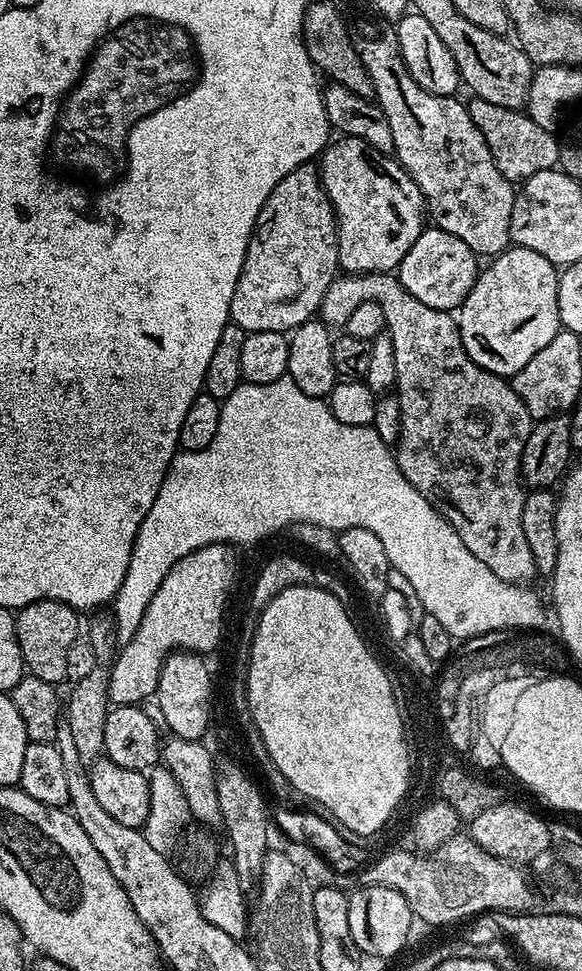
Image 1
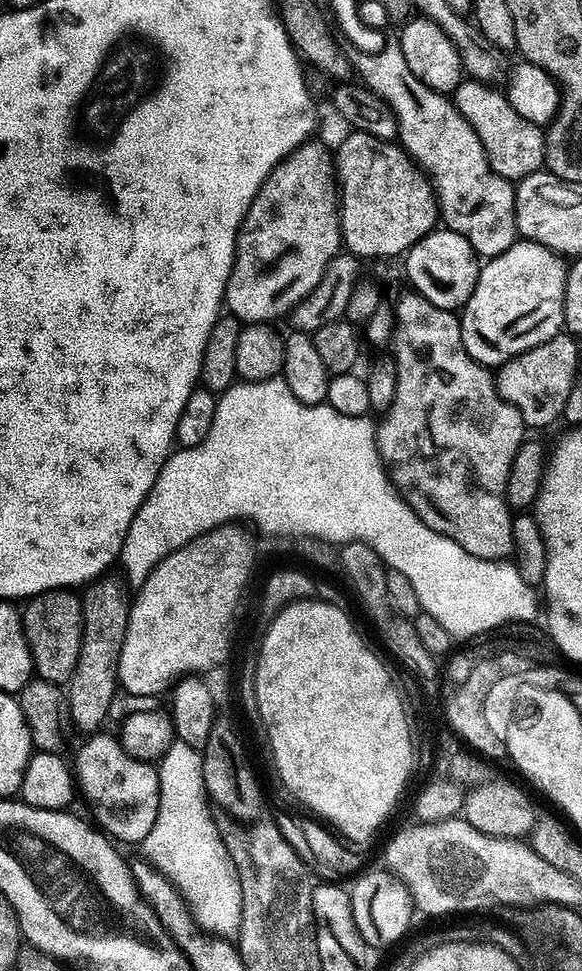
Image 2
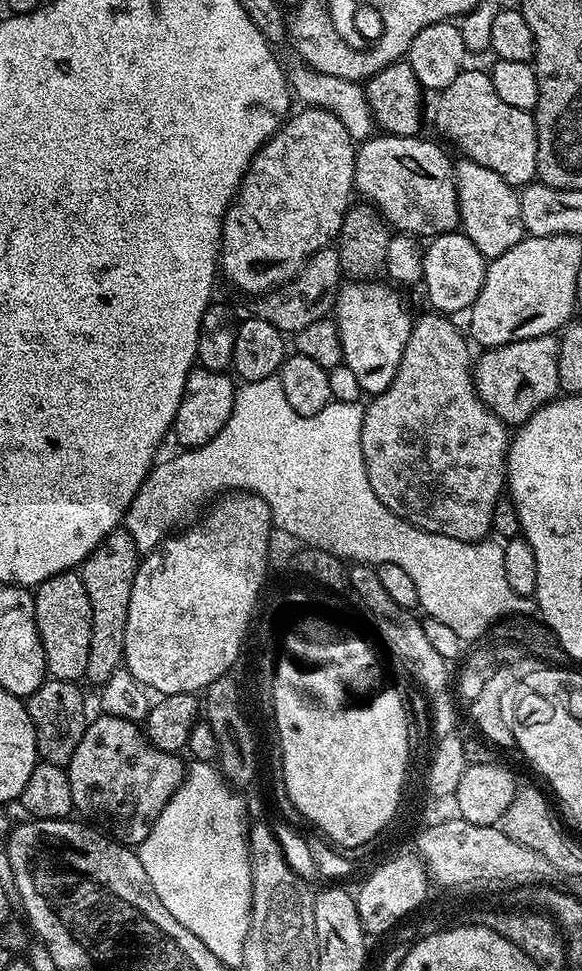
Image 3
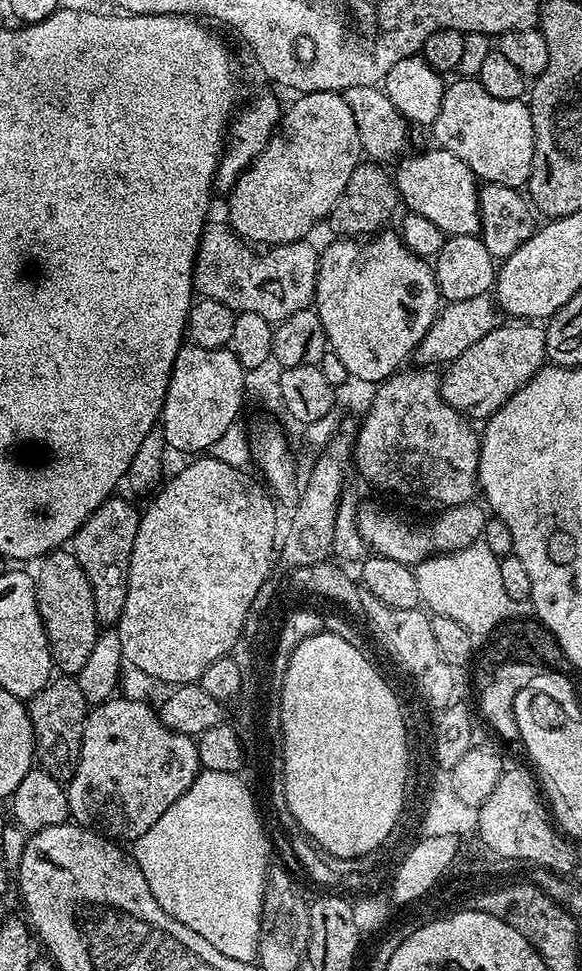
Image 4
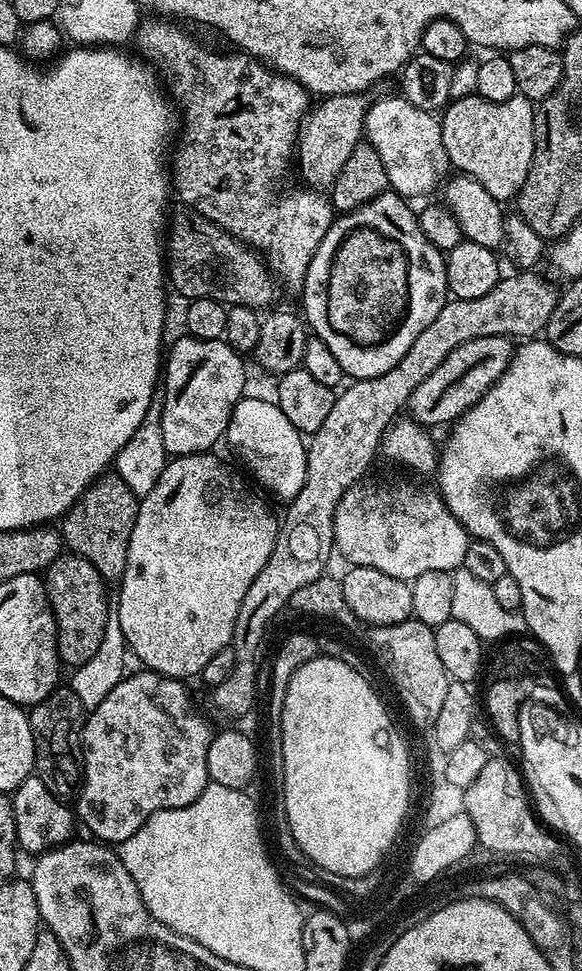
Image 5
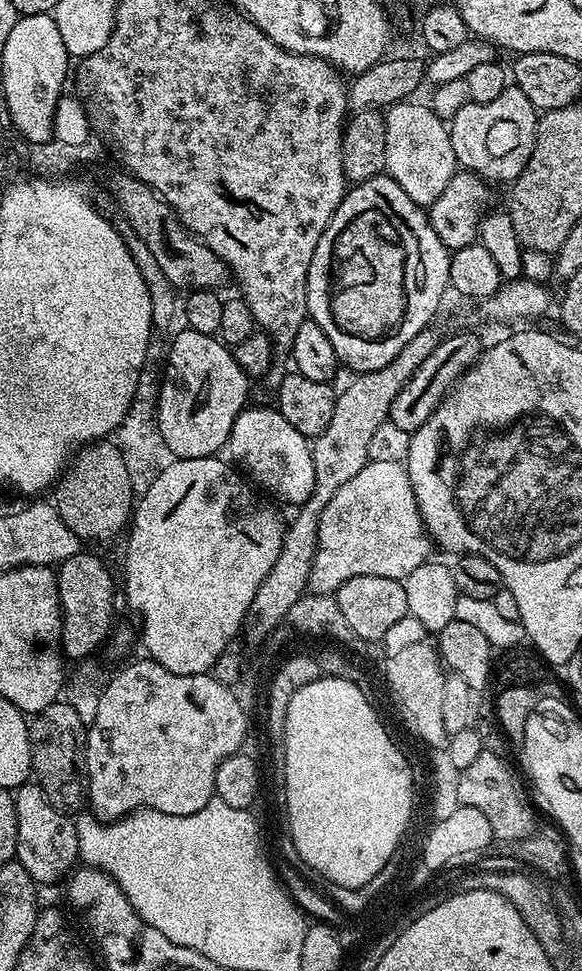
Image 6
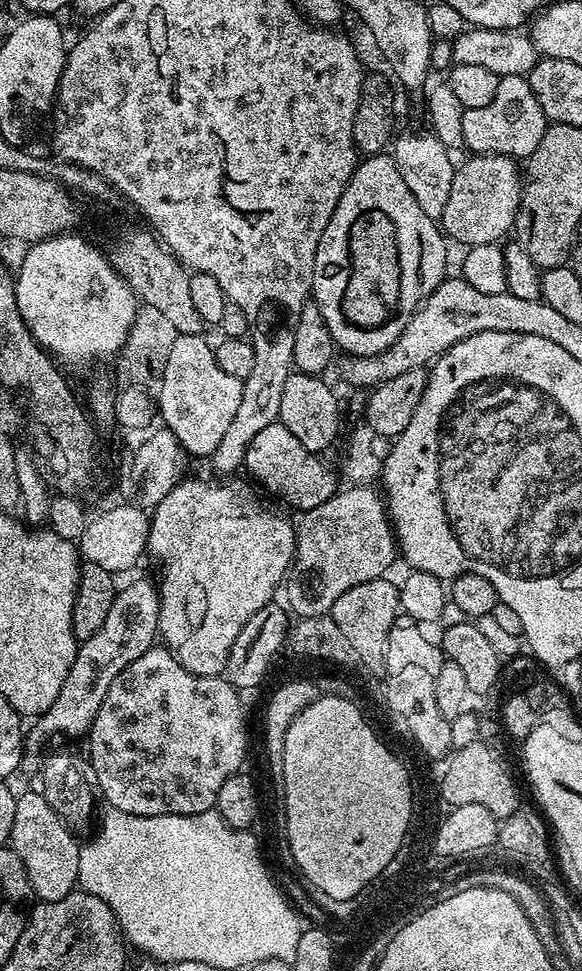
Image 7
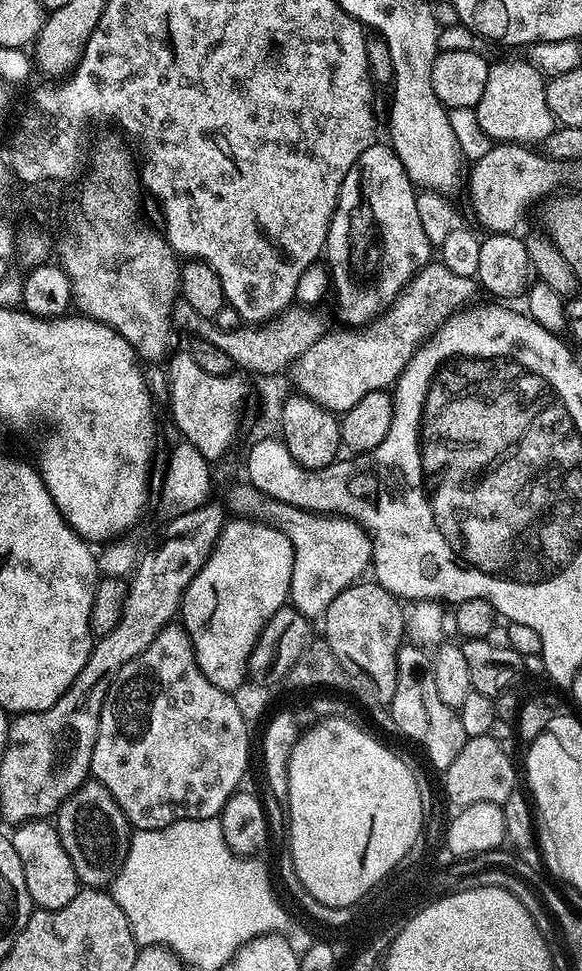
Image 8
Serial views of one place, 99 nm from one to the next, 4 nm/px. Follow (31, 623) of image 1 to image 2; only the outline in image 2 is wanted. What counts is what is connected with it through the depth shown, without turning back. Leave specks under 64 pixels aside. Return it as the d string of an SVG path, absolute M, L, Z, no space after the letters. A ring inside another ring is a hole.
M51 588L49 592L31 597L23 605L22 619L35 675L51 684L67 685L78 666L78 654L82 650L84 605L81 597L66 588Z

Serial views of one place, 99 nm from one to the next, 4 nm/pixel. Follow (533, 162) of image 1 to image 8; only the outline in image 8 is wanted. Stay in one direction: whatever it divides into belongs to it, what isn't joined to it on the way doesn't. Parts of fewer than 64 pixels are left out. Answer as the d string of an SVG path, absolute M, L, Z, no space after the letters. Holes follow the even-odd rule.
M525 59L500 60L497 64L495 61L488 69L486 90L482 90L482 98L475 106L478 126L486 132L492 141L502 144L536 146L547 140L548 135L557 127L558 121L553 118L550 106L546 102L545 83L544 75L538 70L534 70L534 66L527 64Z

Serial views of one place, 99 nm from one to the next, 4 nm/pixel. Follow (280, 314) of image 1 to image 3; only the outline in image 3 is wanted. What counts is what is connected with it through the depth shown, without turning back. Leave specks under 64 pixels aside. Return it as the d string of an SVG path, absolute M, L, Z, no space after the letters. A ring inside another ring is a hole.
M307 106L299 109L301 112L289 115L288 119L280 126L279 132L268 139L267 142L260 145L260 150L252 160L248 173L244 175L244 180L240 184L239 190L236 192L235 201L228 206L228 211L224 213L224 225L222 226L222 234L220 235L220 263L222 276L229 280L234 287L240 292L245 292L251 298L259 298L273 290L279 290L284 287L288 281L295 278L300 269L312 259L312 255L329 247L339 237L342 230L342 222L346 218L348 209L354 200L354 162L356 161L357 145L350 138L350 134L346 130L346 126L342 126L342 122L338 122L338 118L334 118L334 114L330 114L321 108L310 108Z

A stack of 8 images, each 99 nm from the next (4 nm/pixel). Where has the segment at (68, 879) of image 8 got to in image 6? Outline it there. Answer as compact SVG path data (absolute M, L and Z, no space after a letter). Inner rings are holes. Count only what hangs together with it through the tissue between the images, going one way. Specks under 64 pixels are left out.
M25 782L15 789L14 795L18 818L16 860L37 886L56 884L60 879L61 883L77 867L80 860L75 819L65 809L55 808L46 790L42 790L38 783Z

